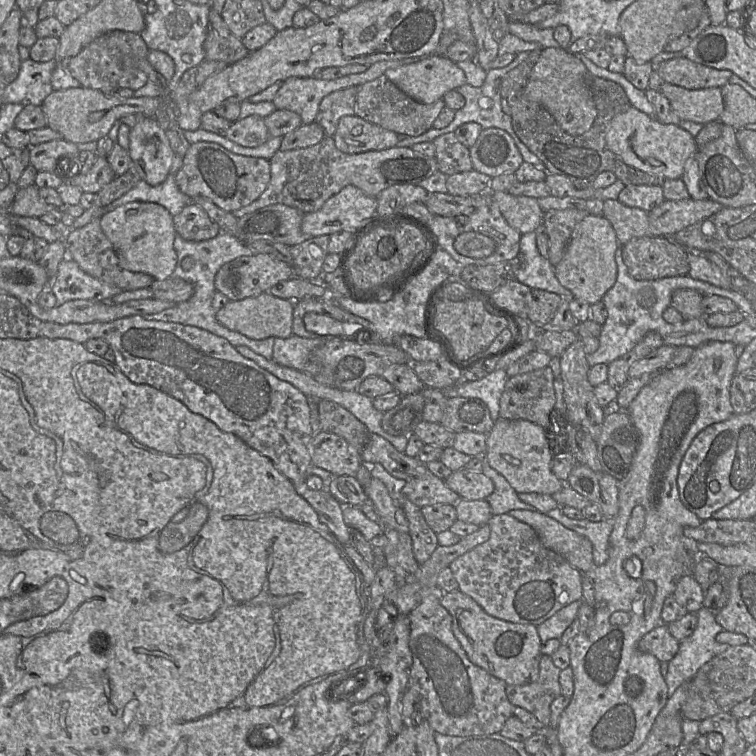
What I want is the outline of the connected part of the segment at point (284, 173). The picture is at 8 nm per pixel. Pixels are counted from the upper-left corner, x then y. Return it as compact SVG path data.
M324 137L319 143L306 148L292 149L288 151L279 150L270 159L271 172L270 182L265 191L251 204L233 211L234 216L242 218L248 213L274 204L284 204L308 214L320 209L324 203L333 195L340 192L345 186L353 185L364 194L377 198L385 189L402 184L419 184L438 171L435 157L428 157L415 152L411 147L392 147L380 151L367 151L357 154L348 154L340 151L333 137Z

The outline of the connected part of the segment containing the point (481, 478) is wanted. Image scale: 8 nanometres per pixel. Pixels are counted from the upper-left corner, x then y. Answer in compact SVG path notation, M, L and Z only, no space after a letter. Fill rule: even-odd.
M465 467L452 471L444 482L463 500L468 501L484 500L494 491L494 484L491 479L482 472L473 472Z

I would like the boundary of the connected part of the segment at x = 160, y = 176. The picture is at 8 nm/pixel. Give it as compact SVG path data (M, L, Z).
M145 117L130 129L129 155L140 178L157 186L167 178L175 156L154 117Z

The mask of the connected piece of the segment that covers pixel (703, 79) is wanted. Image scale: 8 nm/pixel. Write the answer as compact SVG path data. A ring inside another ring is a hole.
M682 55L663 62L656 70L665 82L686 89L721 88L734 74L730 70L699 64Z

